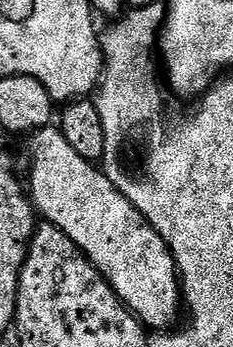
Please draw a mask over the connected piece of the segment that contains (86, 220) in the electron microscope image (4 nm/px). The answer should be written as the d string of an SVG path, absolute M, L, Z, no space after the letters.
M61 129L36 130L29 135L28 142L30 142L28 193L35 211L41 217L43 214L46 217L43 219L49 225L60 228L60 232L64 232L64 236L68 236L68 240L72 240L72 244L80 248L82 255L98 269L100 276L104 276L112 292L116 292L118 299L137 316L147 331L169 331L175 325L173 322L177 320L178 313L180 315L183 313L184 303L178 269L160 232L156 232L156 228L148 224L146 217L118 191L116 184L108 180L105 169L84 160L80 152L74 151L72 144L64 140Z

